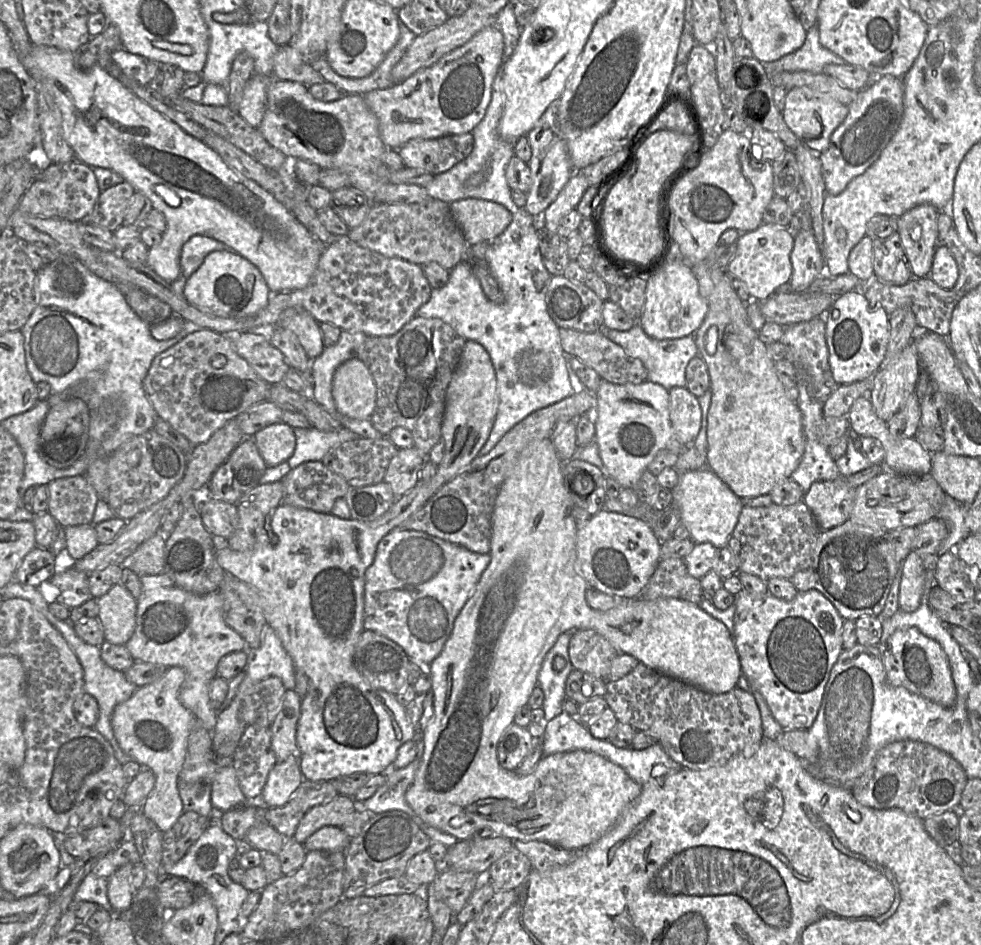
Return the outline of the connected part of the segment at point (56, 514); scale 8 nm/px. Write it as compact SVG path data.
M85 475L56 479L48 490L48 511L60 526L92 523L100 498Z

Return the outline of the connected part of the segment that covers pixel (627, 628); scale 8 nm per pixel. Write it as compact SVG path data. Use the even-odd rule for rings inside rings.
M550 438L533 441L521 451L516 464L501 485L495 501L491 518L492 534L489 552L491 560L489 565L482 573L474 592L457 615L451 635L441 653L429 664L434 714L423 731L418 732L422 733L424 753L414 781L406 792L406 801L426 824L454 836L458 841L476 835L482 837L501 836L511 841L542 841L568 850L583 850L602 838L617 823L625 808L641 794L642 786L634 781L624 768L601 755L584 750L543 756L535 770L527 776L519 776L515 771L506 770L500 765L497 757L499 741L506 729L513 724L517 711L528 704L529 697L537 685L538 674L544 657L553 647L560 634L580 629L592 629L605 637L618 653L632 655L639 662L657 672L711 694L723 694L732 690L737 686L738 679L742 674L734 639L727 627L702 610L697 604L676 598L659 598L648 601L638 597L622 599L608 611L595 610L587 604L586 592L589 585L579 574L577 567L576 537L578 526L572 515L574 502L565 485L562 467L563 462Z

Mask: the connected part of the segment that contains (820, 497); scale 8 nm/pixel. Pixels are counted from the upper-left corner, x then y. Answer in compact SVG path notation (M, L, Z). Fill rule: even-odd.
M841 476L835 480L814 482L807 492L803 492L804 503L822 531L839 526L850 518L856 488Z

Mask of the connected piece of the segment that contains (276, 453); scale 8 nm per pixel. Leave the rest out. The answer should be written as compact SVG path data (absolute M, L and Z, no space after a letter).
M283 421L266 426L255 433L253 438L268 467L287 462L296 446L293 428Z

